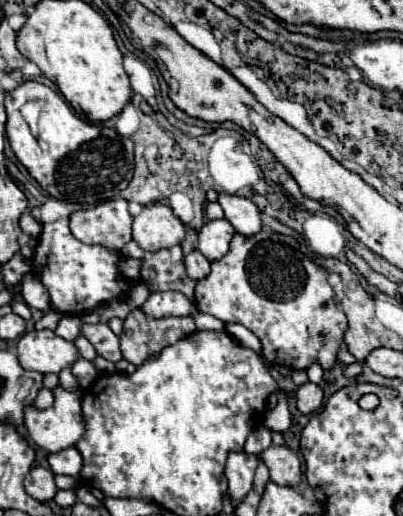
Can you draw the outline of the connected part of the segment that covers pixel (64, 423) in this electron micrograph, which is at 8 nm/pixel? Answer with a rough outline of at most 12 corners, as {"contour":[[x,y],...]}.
{"contour":[[53,391],[53,407],[27,407],[25,425],[49,453],[83,437],[81,395]]}

